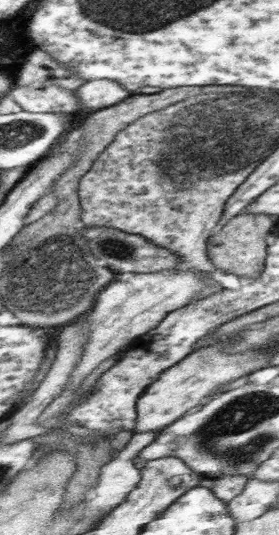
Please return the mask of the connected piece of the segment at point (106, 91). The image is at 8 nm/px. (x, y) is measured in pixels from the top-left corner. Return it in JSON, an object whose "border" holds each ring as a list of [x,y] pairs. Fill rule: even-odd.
{"border":[[[108,79],[88,81],[76,90],[76,96],[78,96],[78,102],[80,102],[78,112],[84,110],[90,113],[90,111],[108,107],[108,105],[120,103],[128,95],[130,95],[130,91],[122,89],[122,85],[118,85],[116,81],[108,81]]]}

